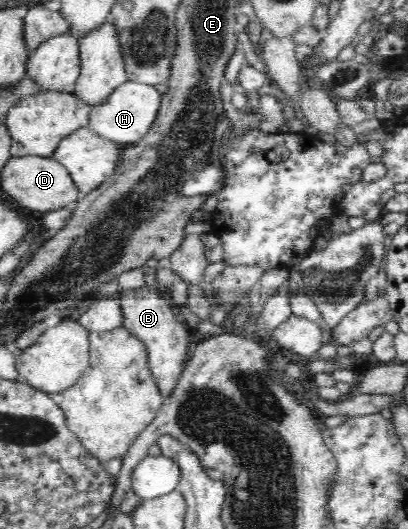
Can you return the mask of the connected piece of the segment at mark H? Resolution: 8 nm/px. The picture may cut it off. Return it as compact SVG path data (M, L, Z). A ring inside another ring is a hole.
M128 80L113 88L109 95L99 103L89 104L89 121L87 127L102 138L107 138L120 146L125 143L137 142L149 125L153 123L159 107L162 94L154 85L147 83L133 82Z

